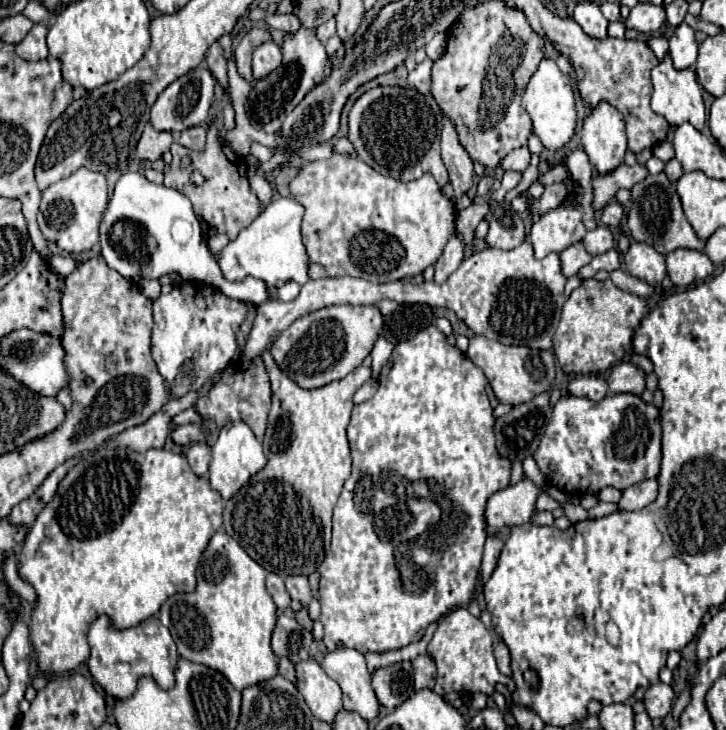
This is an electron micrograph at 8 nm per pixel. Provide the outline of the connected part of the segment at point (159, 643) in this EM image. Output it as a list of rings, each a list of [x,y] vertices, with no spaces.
[[[100,616],[90,626],[88,642],[92,650],[88,658],[90,674],[106,690],[106,694],[114,698],[128,698],[134,694],[136,682],[142,676],[154,678],[160,684],[160,688],[166,688],[166,690],[174,686],[174,666],[178,660],[176,644],[168,628],[162,626],[156,618],[150,618],[126,630],[116,630],[112,628],[112,622],[108,616]]]

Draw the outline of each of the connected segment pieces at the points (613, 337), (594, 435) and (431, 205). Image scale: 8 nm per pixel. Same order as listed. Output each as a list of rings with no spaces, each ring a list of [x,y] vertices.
[[[594,278],[584,280],[566,300],[560,316],[558,330],[554,334],[554,354],[560,368],[566,374],[596,374],[618,364],[628,350],[632,350],[632,336],[642,318],[646,316],[646,300],[620,290],[612,280],[598,282]]]
[[[614,394],[600,402],[578,396],[562,396],[552,410],[550,424],[542,436],[534,460],[538,462],[546,482],[566,494],[596,494],[604,486],[626,490],[642,480],[656,478],[660,470],[660,410],[652,404],[644,404],[634,394]]]
[[[334,152],[328,160],[306,162],[298,176],[290,180],[290,196],[306,208],[302,242],[310,262],[324,266],[328,276],[336,278],[354,276],[374,284],[412,278],[422,274],[428,266],[434,266],[450,236],[456,234],[454,202],[442,194],[434,176],[422,174],[418,180],[402,182],[372,170],[356,154]]]

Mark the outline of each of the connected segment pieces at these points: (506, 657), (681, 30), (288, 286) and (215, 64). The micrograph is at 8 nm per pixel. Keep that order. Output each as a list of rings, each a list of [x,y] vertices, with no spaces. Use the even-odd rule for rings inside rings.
[[[498,638],[498,642],[496,642],[494,656],[496,656],[496,662],[498,662],[498,670],[500,670],[504,676],[512,676],[512,670],[510,670],[510,654],[508,654],[508,648],[506,648],[506,644],[502,642],[502,638]]]
[[[682,22],[680,26],[676,26],[674,34],[670,36],[670,56],[674,60],[676,68],[692,68],[698,56],[698,44],[694,38],[694,30]]]
[[[286,282],[286,284],[278,290],[278,298],[280,298],[282,302],[290,302],[290,300],[294,300],[294,298],[298,296],[298,292],[300,292],[300,286],[298,286],[298,284]]]
[[[214,42],[210,48],[208,48],[208,56],[206,56],[206,62],[208,62],[208,68],[214,78],[220,82],[220,86],[228,92],[228,74],[226,74],[226,58],[222,56],[222,48],[218,42]]]

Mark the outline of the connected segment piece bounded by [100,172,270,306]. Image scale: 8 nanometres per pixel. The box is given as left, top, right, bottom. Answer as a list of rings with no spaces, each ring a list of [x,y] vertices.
[[[126,172],[118,178],[102,216],[100,244],[108,266],[134,284],[142,278],[160,278],[176,272],[184,280],[214,284],[226,296],[254,306],[270,300],[270,286],[264,280],[254,280],[252,276],[240,282],[226,280],[218,262],[212,258],[210,250],[206,250],[208,246],[202,244],[202,228],[192,212],[190,200],[174,188],[148,182],[140,172]]]

